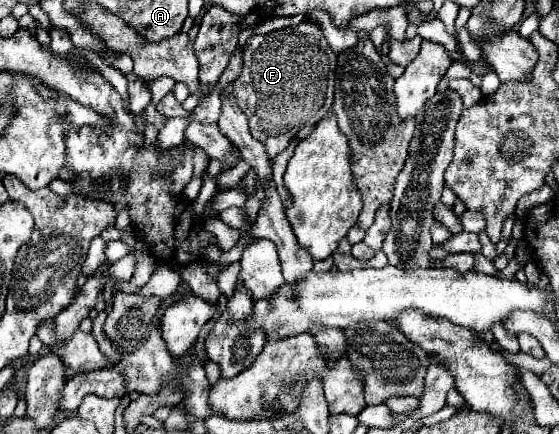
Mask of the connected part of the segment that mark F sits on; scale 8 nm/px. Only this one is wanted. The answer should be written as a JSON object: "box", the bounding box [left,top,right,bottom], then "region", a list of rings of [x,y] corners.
{"box":[222,21,336,157],"region":[[[300,21],[294,27],[284,27],[270,31],[266,35],[254,33],[242,51],[242,73],[228,83],[222,93],[234,95],[240,111],[248,117],[250,133],[266,147],[268,157],[276,157],[290,143],[290,137],[296,135],[304,125],[316,125],[332,107],[334,97],[334,69],[336,53],[328,45],[320,25],[316,21]]]}

